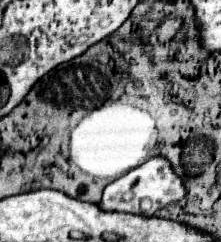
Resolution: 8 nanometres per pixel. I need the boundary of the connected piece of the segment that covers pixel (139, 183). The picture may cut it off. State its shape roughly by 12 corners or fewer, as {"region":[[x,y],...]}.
{"region":[[162,154],[104,188],[100,208],[140,216],[182,200]]}

